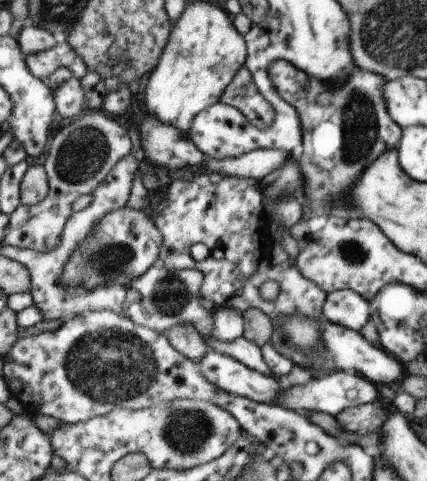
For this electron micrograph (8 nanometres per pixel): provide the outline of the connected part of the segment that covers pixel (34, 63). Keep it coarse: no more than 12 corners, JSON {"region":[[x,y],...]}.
{"region":[[64,39],[25,56],[31,73],[47,85],[62,67],[81,80],[86,61]]}

